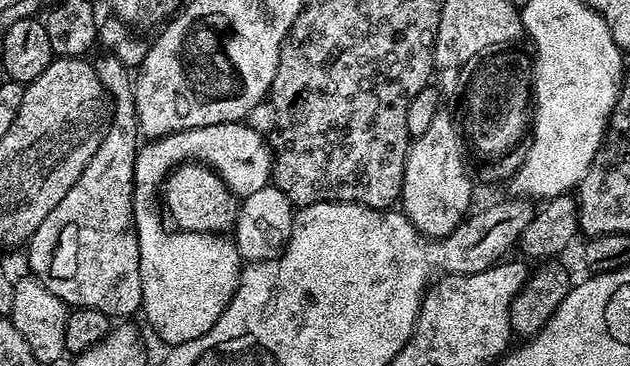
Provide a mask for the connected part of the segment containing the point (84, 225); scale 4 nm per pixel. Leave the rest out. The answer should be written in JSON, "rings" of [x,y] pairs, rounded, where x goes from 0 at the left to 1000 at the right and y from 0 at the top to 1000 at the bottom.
{"rings":[[[160,148],[149,180],[156,216],[178,270],[178,328],[168,374],[162,374],[162,396],[156,396],[156,418],[143,429],[143,451],[130,462],[130,484],[117,495],[111,527],[79,571],[73,604],[60,615],[41,667],[44,686],[44,730],[49,749],[86,811],[92,811],[110,842],[141,839],[168,855],[173,866],[210,866],[224,847],[229,803],[225,801],[225,754],[222,754],[222,639],[216,634],[213,593],[213,462],[216,459],[216,415],[224,388],[222,333],[216,328],[216,240],[213,205],[186,150]]]}

